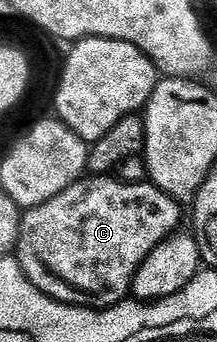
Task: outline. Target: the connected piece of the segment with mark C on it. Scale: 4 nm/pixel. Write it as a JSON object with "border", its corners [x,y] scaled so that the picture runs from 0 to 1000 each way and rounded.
{"border":[[[433,512],[276,558],[221,594],[115,614],[92,652],[83,778],[212,868],[364,904],[512,904],[585,877],[636,784],[742,713],[825,678],[843,602],[687,535],[567,538],[507,512]]]}

